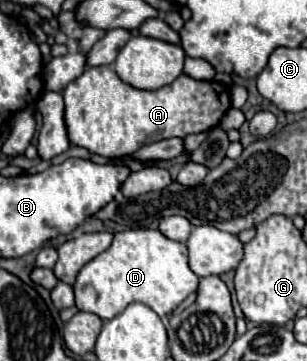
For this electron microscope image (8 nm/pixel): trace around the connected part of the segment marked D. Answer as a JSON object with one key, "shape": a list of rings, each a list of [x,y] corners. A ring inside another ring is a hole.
{"shape":[[[129,229],[115,235],[111,247],[89,261],[73,285],[79,311],[99,315],[103,321],[119,315],[129,303],[139,301],[151,307],[159,317],[173,309],[193,291],[199,277],[187,265],[187,245],[167,239],[159,229]]]}

